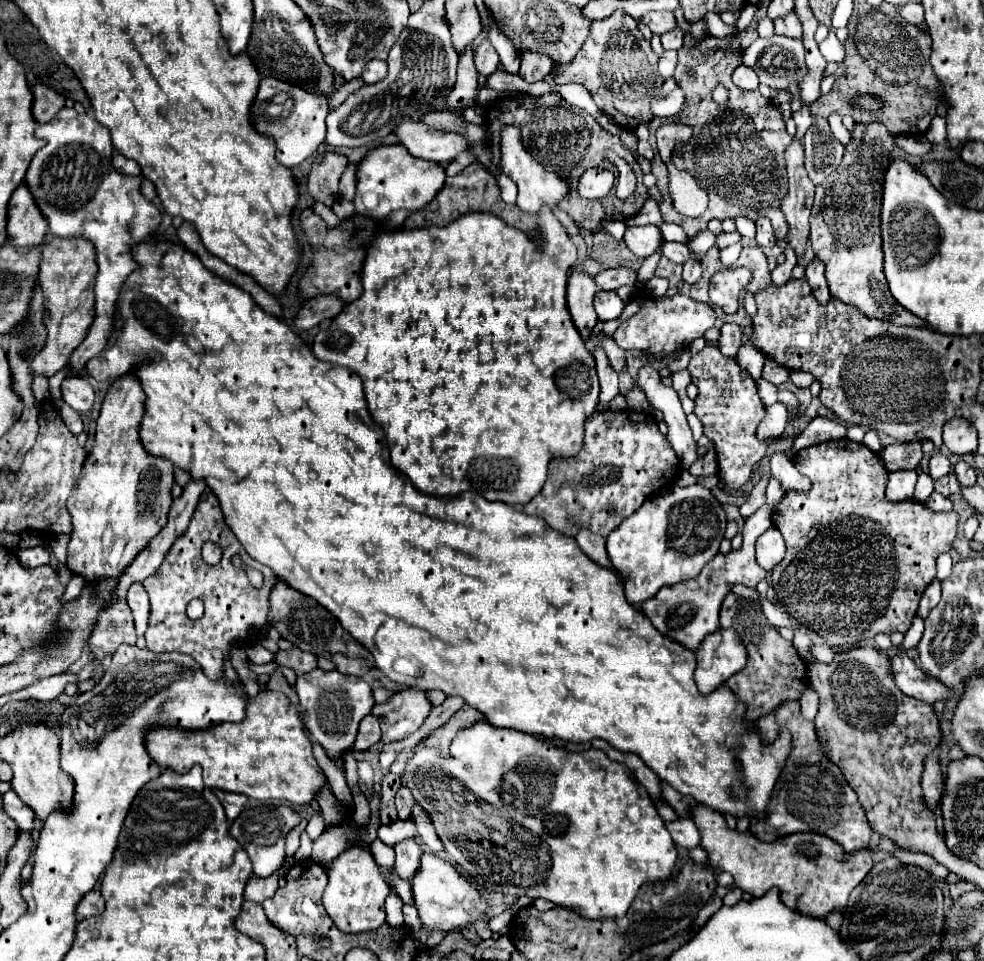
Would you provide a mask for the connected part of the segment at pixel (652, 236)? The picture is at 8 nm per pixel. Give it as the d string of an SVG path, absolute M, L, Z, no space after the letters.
M658 226L626 228L624 242L638 258L648 258L662 244L662 232Z

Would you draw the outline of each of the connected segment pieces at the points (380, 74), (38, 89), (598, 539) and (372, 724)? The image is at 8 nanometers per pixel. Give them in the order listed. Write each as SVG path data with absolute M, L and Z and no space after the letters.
M372 60L372 62L366 64L366 68L364 68L364 72L362 72L360 78L366 84L376 84L376 82L384 80L386 74L388 74L388 64L382 62L382 60Z
M44 84L32 86L32 94L34 94L32 114L38 124L46 124L48 120L52 120L52 116L56 116L56 112L64 108L64 96Z
M580 528L580 532L576 534L576 542L588 558L592 558L594 562L598 562L602 566L612 568L608 554L606 554L606 538L588 532L588 528Z
M368 714L368 716L364 716L364 720L360 722L360 732L358 732L358 736L356 736L356 742L354 742L352 750L354 750L354 752L368 750L368 748L374 746L378 740L380 740L380 724L378 724L376 716Z

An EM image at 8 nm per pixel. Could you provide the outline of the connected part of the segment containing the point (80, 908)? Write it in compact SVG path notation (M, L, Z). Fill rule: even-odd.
M92 890L88 894L84 894L84 900L80 900L80 904L76 906L76 912L80 916L96 916L104 912L104 900L100 896L98 890Z

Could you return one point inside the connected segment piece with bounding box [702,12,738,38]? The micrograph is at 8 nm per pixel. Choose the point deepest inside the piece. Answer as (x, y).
(714, 25)

